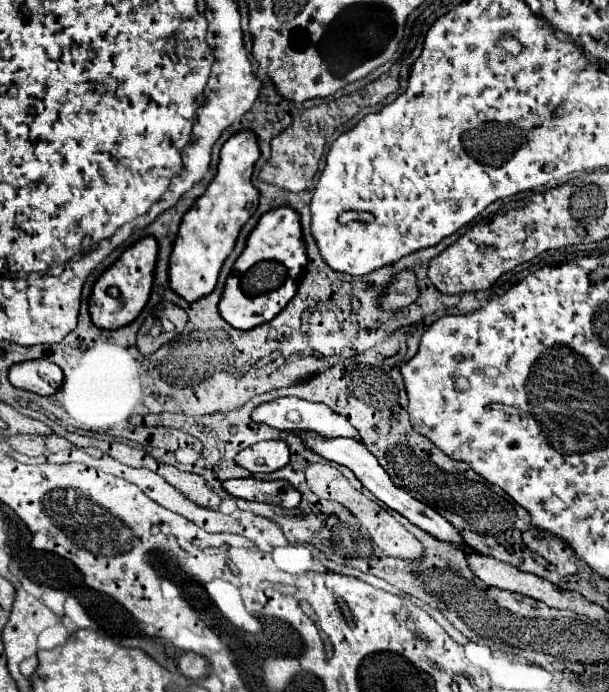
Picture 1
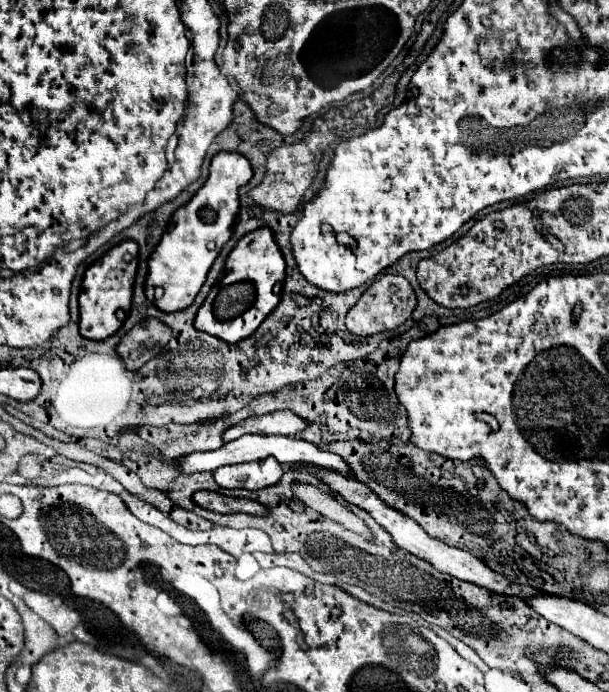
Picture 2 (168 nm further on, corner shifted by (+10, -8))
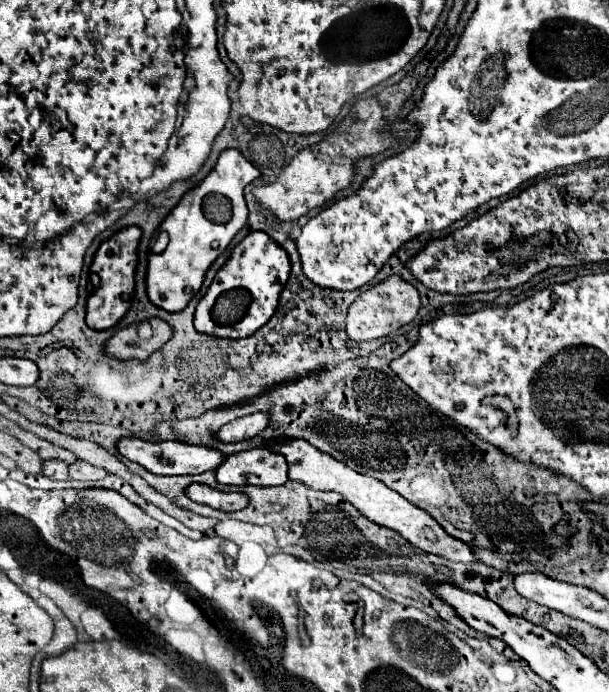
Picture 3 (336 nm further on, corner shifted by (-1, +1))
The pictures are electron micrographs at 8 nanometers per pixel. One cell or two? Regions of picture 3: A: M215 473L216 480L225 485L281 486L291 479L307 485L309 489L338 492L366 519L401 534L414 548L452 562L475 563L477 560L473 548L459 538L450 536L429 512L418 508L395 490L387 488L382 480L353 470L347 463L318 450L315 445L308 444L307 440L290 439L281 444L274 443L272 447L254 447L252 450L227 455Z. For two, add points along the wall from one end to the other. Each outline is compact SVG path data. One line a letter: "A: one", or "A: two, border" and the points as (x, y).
A: two, border (269, 449), (278, 451), (284, 457), (287, 465), (287, 475), (290, 478)

